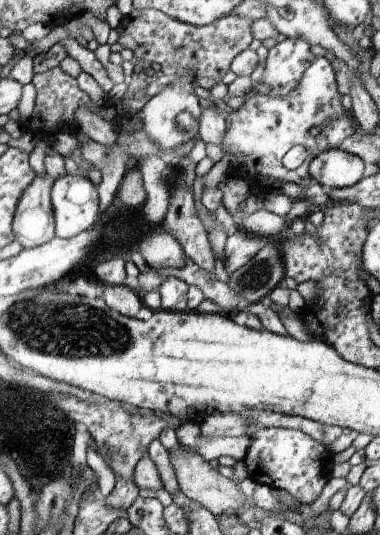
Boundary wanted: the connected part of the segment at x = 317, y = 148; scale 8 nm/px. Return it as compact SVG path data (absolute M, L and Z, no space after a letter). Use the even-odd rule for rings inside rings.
M318 57L289 95L246 97L243 106L231 111L226 118L221 145L231 160L221 181L233 177L233 172L235 176L243 176L243 180L251 174L250 194L261 194L264 199L268 194L279 192L273 190L274 183L295 183L302 187L313 184L315 178L310 172L313 160L322 152L339 147L355 132L353 118L349 110L341 108L339 98L341 94L331 63ZM319 128L315 135L313 130Z

